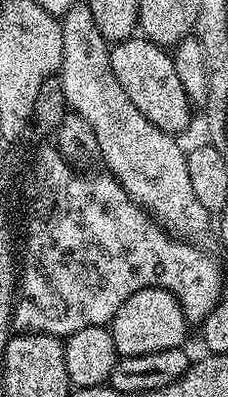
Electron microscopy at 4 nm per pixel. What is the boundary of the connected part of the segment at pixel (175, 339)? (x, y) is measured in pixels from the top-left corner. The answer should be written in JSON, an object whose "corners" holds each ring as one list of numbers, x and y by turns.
{"corners":[[163,288,137,290,125,302,111,319,109,325,113,334,113,346,117,346,120,356,133,354,153,354,157,350,184,347,189,325,177,298]]}

